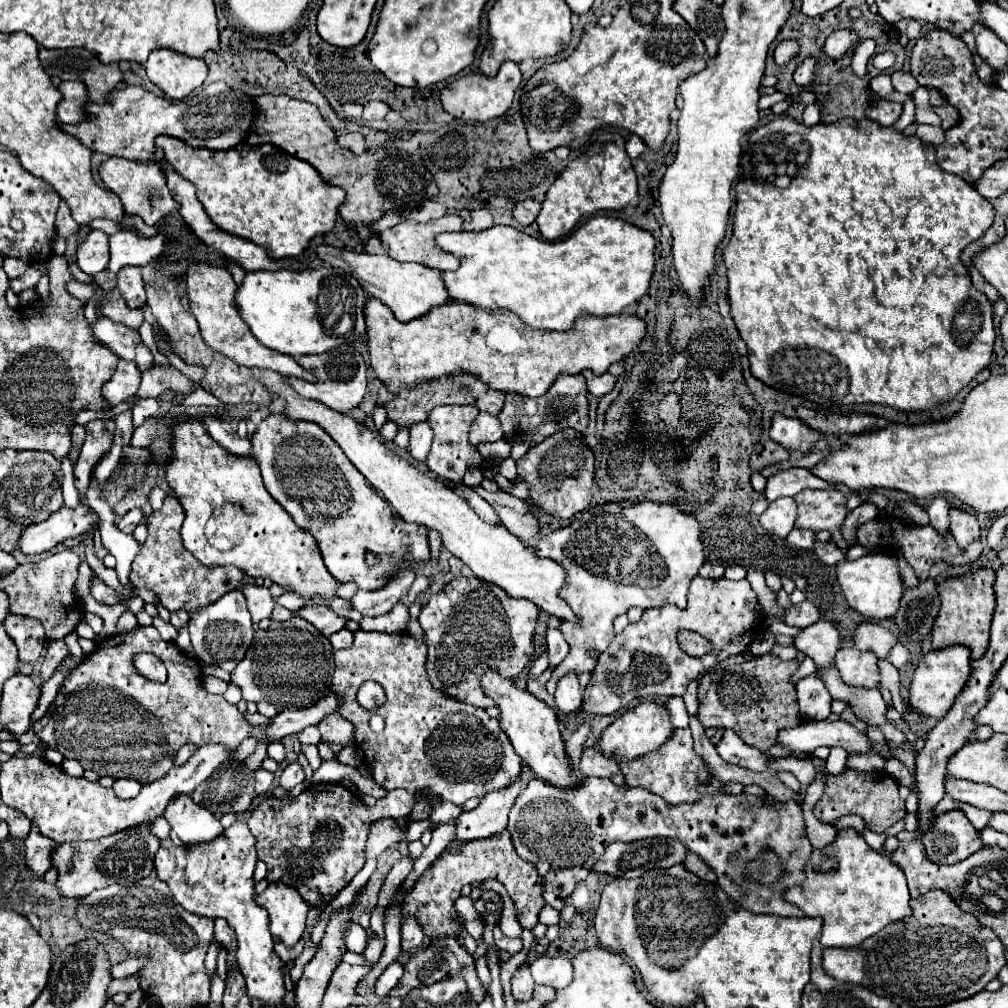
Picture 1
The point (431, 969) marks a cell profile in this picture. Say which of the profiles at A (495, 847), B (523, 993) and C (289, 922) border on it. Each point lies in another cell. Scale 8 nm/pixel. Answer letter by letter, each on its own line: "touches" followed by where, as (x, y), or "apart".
A: touches (445, 934)
B: apart
C: apart

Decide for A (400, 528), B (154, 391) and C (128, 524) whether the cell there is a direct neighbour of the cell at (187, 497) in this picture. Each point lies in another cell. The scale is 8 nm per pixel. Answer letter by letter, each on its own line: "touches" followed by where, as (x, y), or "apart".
A: touches (293, 519)
B: apart
C: apart

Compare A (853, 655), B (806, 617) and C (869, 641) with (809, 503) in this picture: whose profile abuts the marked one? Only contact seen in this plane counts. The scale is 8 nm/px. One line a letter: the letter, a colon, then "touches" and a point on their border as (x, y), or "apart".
A: apart
B: apart
C: apart

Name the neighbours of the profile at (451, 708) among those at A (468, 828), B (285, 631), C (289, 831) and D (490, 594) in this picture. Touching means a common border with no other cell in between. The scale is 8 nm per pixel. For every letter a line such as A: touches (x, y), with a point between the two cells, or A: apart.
A: touches (506, 787)
B: touches (334, 668)
C: touches (404, 789)
D: touches (440, 689)

